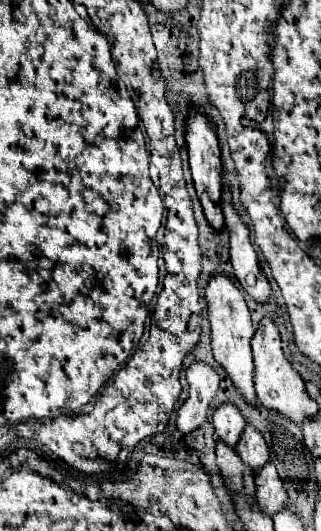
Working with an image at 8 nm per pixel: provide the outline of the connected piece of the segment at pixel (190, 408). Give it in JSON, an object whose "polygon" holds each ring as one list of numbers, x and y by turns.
{"polygon":[[193,362,187,370,187,382,189,398,185,400,177,416,177,428,183,434,197,430,207,420,209,406,219,390,219,376,209,364]]}

